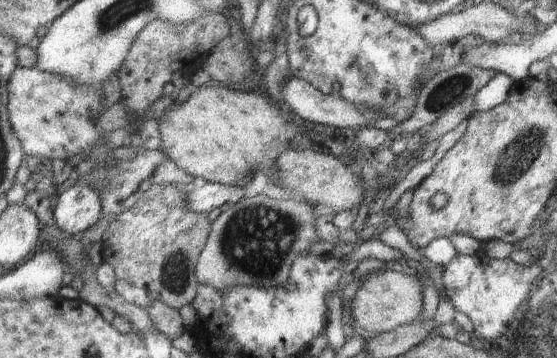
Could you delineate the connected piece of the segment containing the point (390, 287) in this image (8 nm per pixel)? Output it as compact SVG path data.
M394 265L365 276L364 283L349 304L352 324L371 331L371 333L380 334L420 319L421 311L423 311L425 283L421 276L407 275Z

